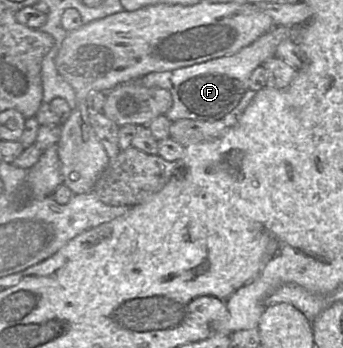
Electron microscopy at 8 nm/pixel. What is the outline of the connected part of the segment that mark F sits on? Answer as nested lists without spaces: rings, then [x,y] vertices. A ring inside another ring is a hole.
[[[275,26],[234,54],[171,71],[149,73],[134,80],[146,87],[163,88],[171,93],[172,106],[164,114],[171,122],[180,119],[218,121],[232,111],[246,93],[253,70],[275,56],[278,44],[284,39],[293,39],[296,31],[295,27]]]

